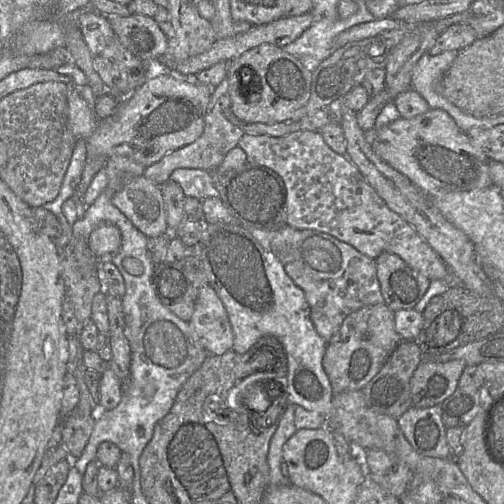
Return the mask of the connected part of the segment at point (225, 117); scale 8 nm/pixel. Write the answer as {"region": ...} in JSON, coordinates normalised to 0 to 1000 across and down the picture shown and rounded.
{"region":[[[448,153],[433,171],[423,175],[409,216],[405,258],[399,270],[379,286],[329,306],[310,323],[290,331],[284,347],[308,365],[321,367],[335,357],[339,343],[353,333],[431,335],[450,304],[472,288],[476,274],[484,268],[480,256],[456,242],[456,216],[454,161]]]}

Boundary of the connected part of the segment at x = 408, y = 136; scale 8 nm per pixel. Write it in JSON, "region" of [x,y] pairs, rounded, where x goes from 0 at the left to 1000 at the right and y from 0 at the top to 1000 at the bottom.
{"region":[[[851,214],[813,236],[794,232],[748,260],[726,264],[736,268],[736,290],[746,308],[806,349],[851,393],[869,381],[937,379],[978,369],[968,312],[877,216]]]}

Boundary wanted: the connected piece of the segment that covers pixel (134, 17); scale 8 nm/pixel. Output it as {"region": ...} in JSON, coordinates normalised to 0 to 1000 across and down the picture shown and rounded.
{"region":[[[264,26],[250,34],[234,30],[210,32],[238,83],[264,109],[280,119],[315,121],[315,117],[327,107],[333,93],[333,73],[317,58],[304,34]]]}

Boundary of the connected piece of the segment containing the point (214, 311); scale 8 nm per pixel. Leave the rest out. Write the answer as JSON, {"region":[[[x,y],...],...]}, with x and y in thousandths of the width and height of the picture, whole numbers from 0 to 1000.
{"region":[[[415,563],[397,575],[375,643],[415,702],[440,704],[460,692],[464,665],[448,613]]]}

